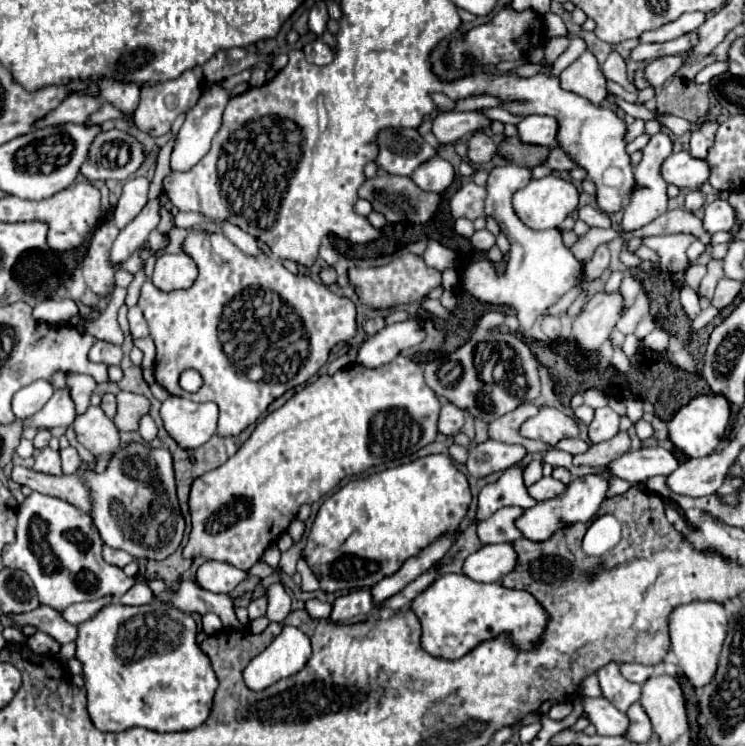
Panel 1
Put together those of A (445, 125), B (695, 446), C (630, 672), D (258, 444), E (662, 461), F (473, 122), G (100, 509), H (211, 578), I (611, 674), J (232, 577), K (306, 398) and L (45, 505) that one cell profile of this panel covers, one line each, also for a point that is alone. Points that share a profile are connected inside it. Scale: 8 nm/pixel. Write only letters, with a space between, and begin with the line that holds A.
A F
B
C
D K
E
G
H J
I
L

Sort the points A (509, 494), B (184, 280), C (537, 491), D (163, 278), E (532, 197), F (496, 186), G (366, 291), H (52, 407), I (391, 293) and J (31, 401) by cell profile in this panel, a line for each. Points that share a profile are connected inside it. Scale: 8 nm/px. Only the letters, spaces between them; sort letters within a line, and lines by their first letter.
A
B D
C
E
F
G I
H
J

